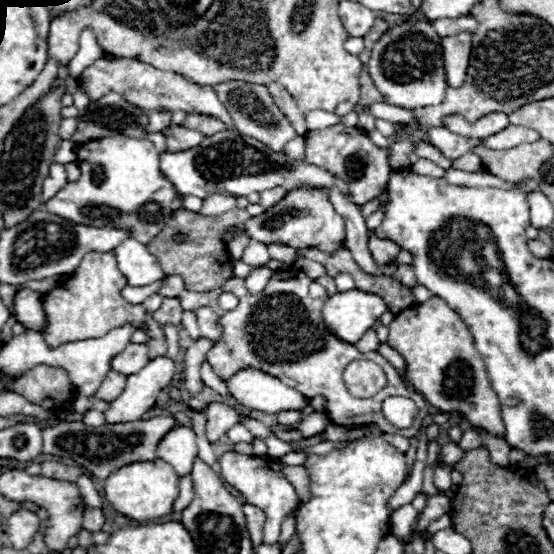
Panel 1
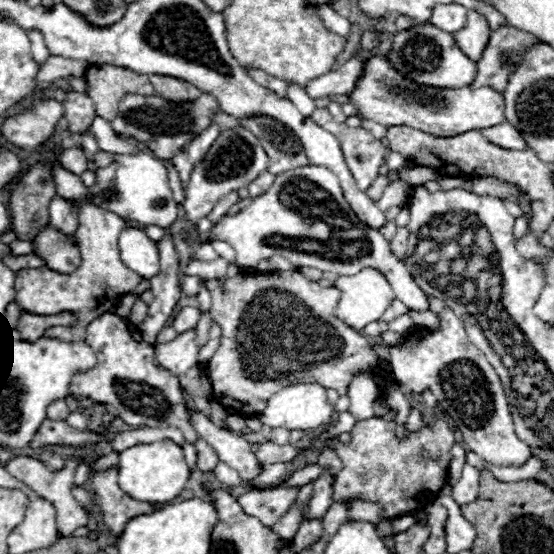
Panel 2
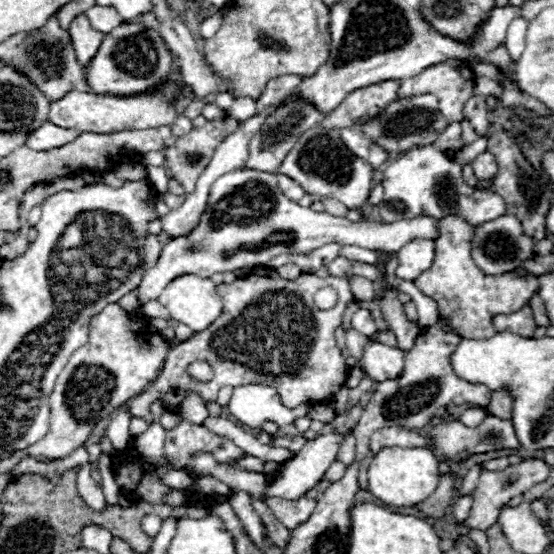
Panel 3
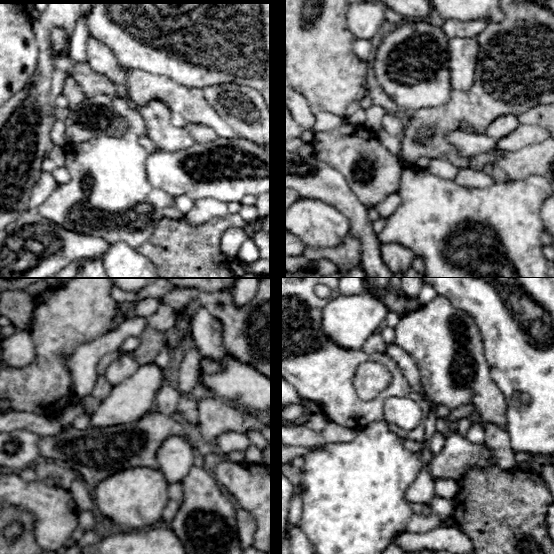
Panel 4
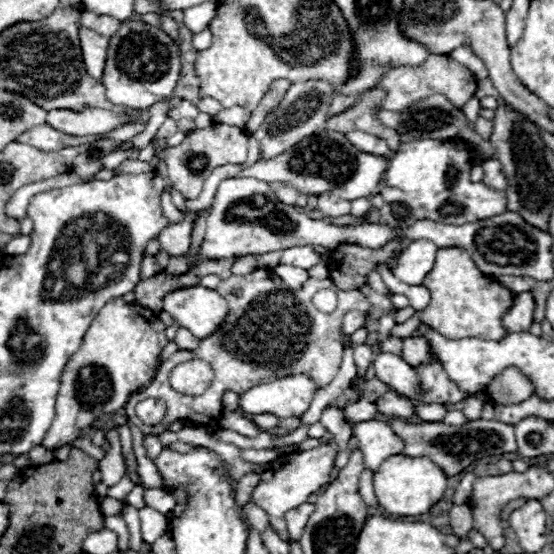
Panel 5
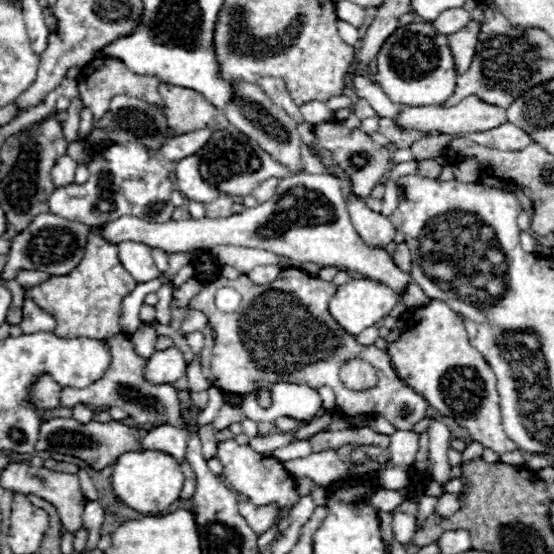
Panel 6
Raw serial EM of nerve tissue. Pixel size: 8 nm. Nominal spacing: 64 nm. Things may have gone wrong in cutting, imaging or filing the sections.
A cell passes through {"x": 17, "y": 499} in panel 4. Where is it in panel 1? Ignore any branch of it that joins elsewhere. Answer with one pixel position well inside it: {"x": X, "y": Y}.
{"x": 66, "y": 509}

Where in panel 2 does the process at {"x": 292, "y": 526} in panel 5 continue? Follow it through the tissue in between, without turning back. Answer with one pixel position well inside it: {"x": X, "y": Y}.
{"x": 269, "y": 507}

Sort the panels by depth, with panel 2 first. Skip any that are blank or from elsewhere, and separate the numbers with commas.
2, 3, 6, 5, 1, 4

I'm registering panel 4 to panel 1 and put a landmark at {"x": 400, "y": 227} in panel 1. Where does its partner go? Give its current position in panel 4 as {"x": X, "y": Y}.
{"x": 408, "y": 227}

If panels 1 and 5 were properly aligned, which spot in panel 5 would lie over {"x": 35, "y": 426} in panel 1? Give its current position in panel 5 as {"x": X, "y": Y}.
{"x": 518, "y": 426}

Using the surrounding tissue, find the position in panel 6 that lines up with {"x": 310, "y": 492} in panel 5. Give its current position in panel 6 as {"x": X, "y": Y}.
{"x": 243, "y": 492}

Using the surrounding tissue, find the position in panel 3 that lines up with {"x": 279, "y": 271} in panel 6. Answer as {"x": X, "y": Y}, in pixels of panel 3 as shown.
{"x": 274, "y": 271}

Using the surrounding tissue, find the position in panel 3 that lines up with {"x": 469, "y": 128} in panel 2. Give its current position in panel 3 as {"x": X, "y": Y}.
{"x": 84, "y": 128}

